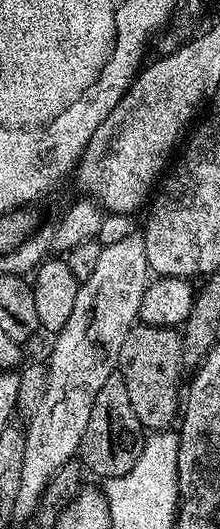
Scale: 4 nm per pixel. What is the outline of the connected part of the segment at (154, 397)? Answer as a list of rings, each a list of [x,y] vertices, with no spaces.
[[[138,323],[127,331],[123,339],[117,363],[123,383],[127,383],[127,395],[131,398],[131,407],[135,407],[135,415],[139,419],[142,430],[165,431],[172,426],[169,425],[172,421],[174,424],[178,420],[179,389],[177,393],[177,384],[180,383],[181,371],[183,372],[181,338],[182,334],[168,325]]]

